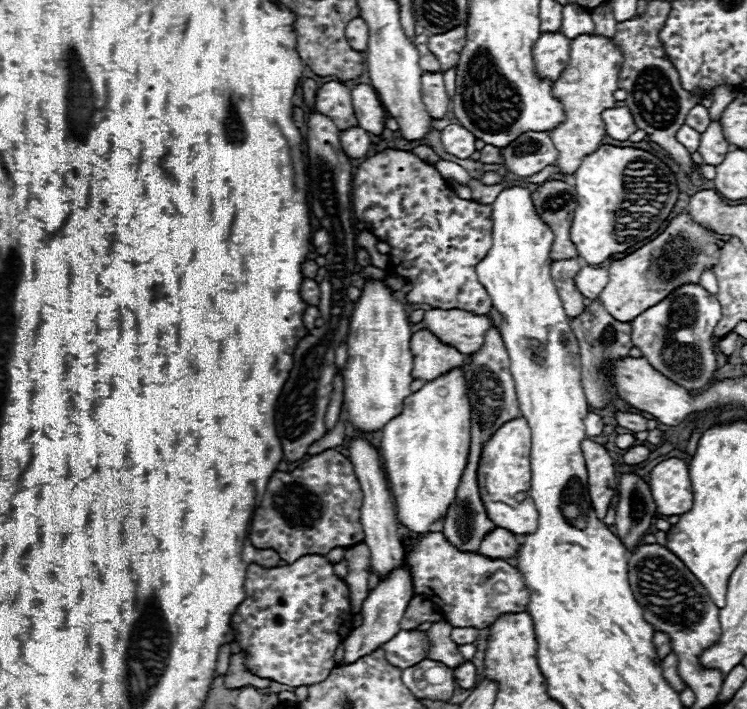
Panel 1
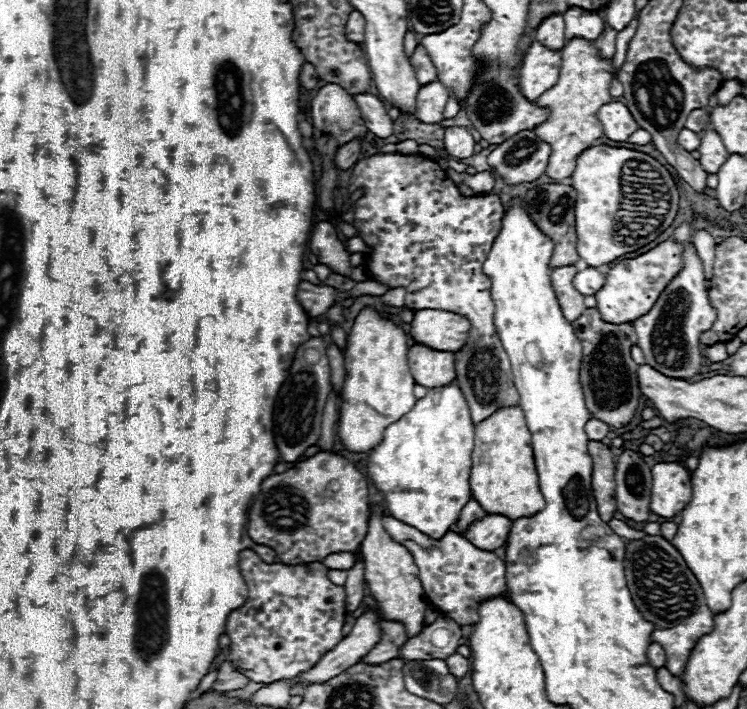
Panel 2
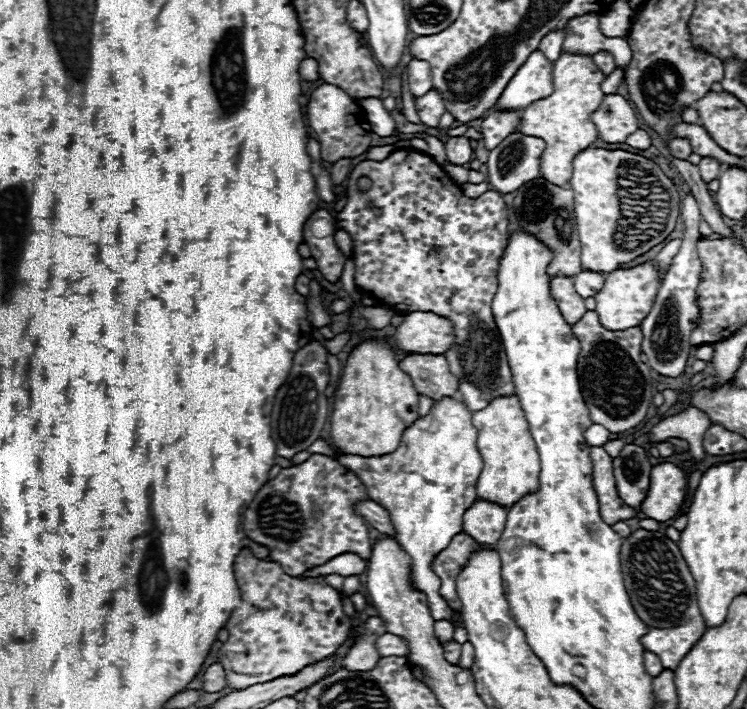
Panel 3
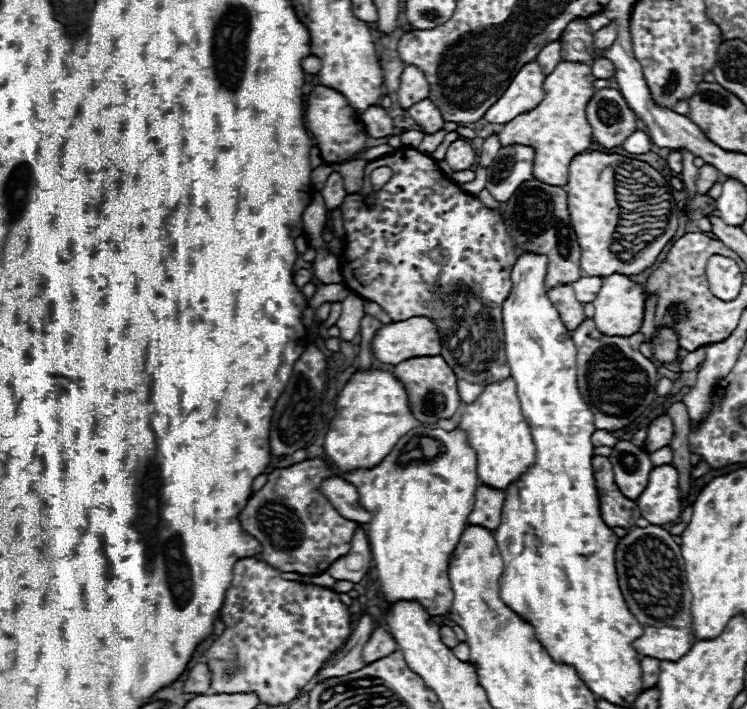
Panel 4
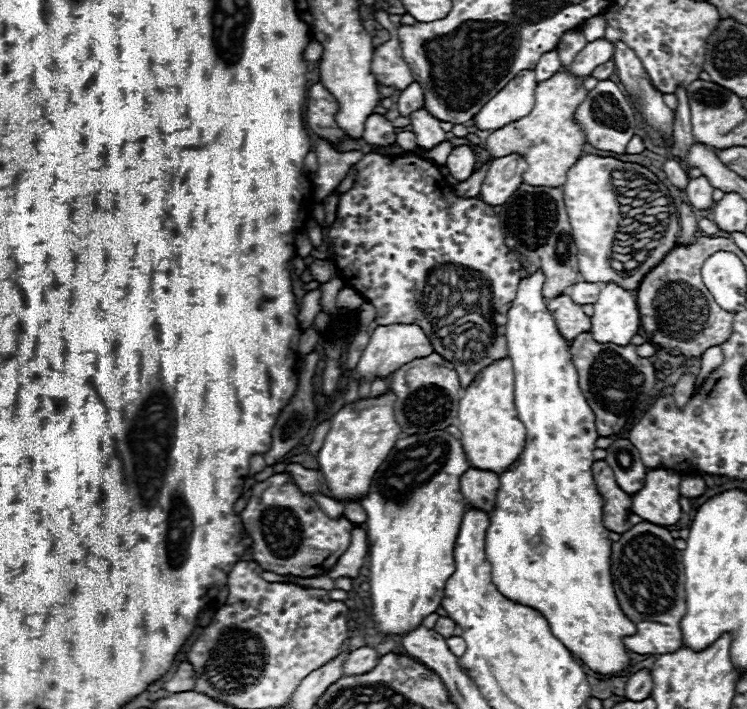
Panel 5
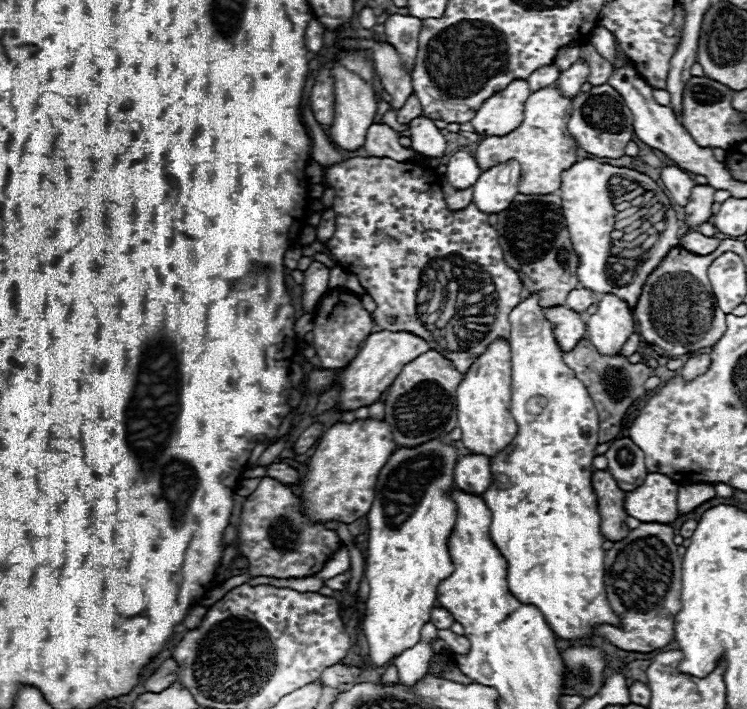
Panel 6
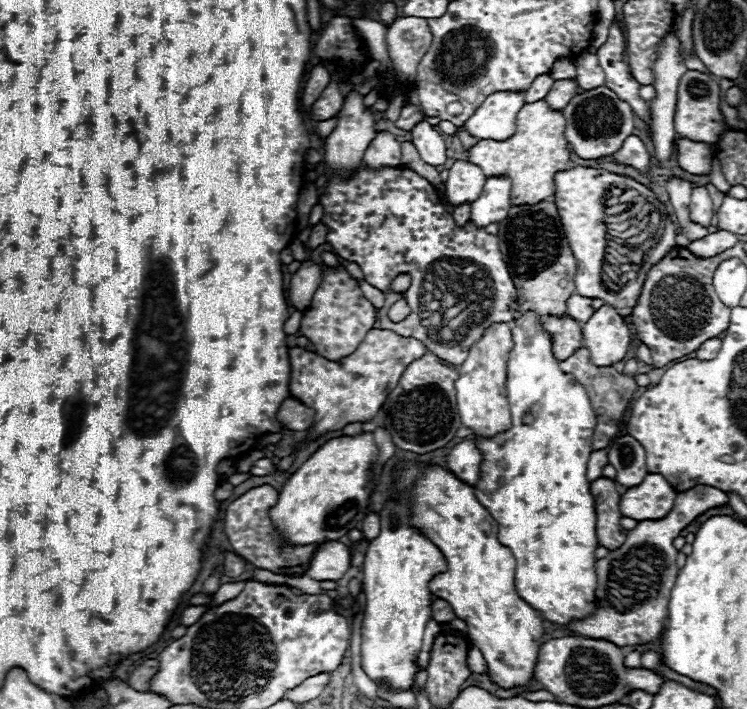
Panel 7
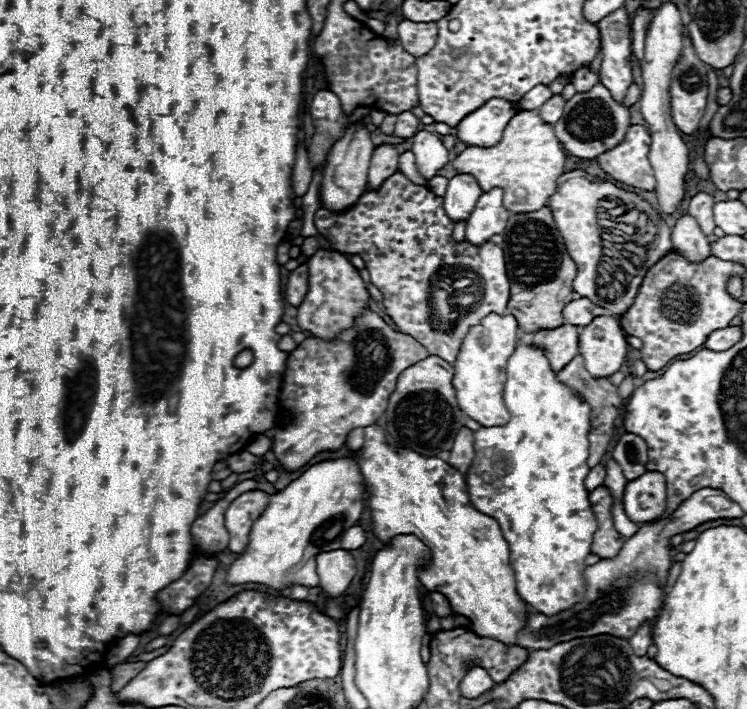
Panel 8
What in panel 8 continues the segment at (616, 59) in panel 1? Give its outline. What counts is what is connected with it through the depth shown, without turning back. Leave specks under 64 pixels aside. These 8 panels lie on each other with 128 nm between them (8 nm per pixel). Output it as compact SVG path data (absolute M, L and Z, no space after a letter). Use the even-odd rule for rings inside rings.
M518 112L506 126L502 140L490 148L466 148L456 156L456 172L474 174L480 188L488 192L494 186L504 188L504 206L518 212L532 212L546 206L556 190L556 180L564 174L566 152L554 134L554 124L542 124L538 112Z

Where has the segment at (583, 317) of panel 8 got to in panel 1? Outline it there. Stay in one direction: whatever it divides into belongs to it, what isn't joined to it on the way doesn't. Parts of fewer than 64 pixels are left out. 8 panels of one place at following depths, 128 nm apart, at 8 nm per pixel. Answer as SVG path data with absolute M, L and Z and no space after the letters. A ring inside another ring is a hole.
M584 266L576 274L574 282L576 282L576 288L582 292L582 296L594 300L600 296L604 286L608 284L608 272L604 268L598 268L598 266Z

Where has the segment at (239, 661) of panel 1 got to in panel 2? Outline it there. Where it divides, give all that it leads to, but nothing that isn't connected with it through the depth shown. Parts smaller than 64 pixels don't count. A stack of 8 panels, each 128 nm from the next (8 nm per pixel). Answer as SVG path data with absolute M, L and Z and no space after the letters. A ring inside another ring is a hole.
M222 662L218 668L218 680L212 684L212 690L230 692L230 690L238 690L246 686L248 682L250 680L246 680L246 676L242 676L230 662Z

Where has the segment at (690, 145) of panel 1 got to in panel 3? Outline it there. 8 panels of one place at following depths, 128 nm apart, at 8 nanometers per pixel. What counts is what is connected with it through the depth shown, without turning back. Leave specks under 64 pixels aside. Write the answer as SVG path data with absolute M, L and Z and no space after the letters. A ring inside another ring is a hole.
M676 138L672 144L670 144L670 152L672 156L676 158L688 158L692 154L692 148L690 148L690 142L686 138Z

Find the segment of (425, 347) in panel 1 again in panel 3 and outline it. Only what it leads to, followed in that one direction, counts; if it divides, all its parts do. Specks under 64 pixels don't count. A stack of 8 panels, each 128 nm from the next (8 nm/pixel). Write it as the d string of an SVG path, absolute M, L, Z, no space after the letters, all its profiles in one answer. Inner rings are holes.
M408 354L406 358L400 360L400 368L412 378L414 388L432 400L440 400L444 396L454 396L458 390L458 378L450 372L448 360L442 354Z

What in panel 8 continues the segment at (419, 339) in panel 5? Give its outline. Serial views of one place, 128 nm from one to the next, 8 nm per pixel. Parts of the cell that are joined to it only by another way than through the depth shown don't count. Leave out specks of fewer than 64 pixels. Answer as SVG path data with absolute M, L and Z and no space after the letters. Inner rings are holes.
M366 312L364 318L356 322L354 328L344 332L334 342L324 342L320 338L306 338L298 348L288 352L288 364L284 372L284 382L280 388L280 412L288 412L292 418L284 426L278 426L274 434L272 450L280 460L284 470L298 470L310 458L322 450L338 450L352 428L364 428L374 424L388 406L388 398L396 388L398 376L418 360L426 358L426 348L412 336L402 334L388 326L378 314Z

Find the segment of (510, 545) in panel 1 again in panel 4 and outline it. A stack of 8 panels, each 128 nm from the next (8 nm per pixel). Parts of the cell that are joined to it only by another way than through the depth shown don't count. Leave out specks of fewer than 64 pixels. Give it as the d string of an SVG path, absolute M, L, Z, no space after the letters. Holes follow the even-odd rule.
M484 484L478 486L474 510L468 516L468 524L478 524L478 526L494 532L502 518L502 506L504 506L504 492L492 490Z

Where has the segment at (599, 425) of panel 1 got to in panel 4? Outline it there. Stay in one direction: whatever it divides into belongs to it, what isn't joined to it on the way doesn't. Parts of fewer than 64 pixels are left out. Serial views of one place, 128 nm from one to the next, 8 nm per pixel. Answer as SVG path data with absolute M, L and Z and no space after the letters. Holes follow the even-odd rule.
M596 430L590 440L592 440L594 446L614 446L614 444L618 442L618 440L616 440L610 432L606 432L606 430Z

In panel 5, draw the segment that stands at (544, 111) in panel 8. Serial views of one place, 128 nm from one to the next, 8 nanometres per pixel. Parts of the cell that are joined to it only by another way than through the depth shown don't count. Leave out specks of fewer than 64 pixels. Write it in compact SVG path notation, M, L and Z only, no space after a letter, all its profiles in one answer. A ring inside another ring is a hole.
M606 38L602 40L594 40L594 42L588 42L586 48L574 58L574 62L568 66L570 72L578 74L578 76L590 76L592 70L608 60L612 60L612 54L614 54L614 44Z

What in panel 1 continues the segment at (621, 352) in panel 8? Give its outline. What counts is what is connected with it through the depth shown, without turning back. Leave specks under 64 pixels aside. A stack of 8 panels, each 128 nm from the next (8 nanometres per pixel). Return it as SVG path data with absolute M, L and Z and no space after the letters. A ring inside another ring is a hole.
M680 212L660 236L608 266L610 280L598 298L612 318L630 322L646 308L664 300L670 292L674 292L674 288L680 288L682 284L698 284L700 274L718 264L718 256L720 246L716 234L696 224L686 212Z

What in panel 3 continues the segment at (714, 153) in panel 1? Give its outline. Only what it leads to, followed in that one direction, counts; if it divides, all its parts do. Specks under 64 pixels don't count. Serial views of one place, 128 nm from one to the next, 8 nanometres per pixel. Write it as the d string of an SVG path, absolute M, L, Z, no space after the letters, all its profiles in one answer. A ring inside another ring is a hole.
M702 158L698 168L700 168L700 176L702 176L704 182L710 182L710 180L718 178L720 172L724 170L724 166L718 164L718 160L710 160L710 158Z

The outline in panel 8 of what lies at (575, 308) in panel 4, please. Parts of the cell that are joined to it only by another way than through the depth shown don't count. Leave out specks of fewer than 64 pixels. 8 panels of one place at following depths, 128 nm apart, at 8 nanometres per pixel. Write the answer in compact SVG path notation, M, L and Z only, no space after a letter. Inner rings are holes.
M562 324L552 330L532 334L532 342L544 350L554 372L560 372L578 354L578 328Z

